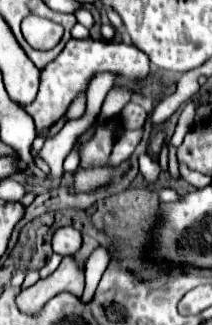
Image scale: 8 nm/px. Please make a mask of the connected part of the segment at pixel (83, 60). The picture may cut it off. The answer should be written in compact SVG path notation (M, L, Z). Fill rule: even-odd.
M92 37L70 39L68 45L62 49L62 53L40 71L38 97L32 103L22 105L22 109L26 113L30 113L30 117L36 123L36 129L42 131L42 129L58 123L66 115L72 101L78 95L86 95L90 81L98 73L104 73L104 71L136 83L148 75L150 61L148 61L146 53L142 53L134 45L126 45L122 41L102 41L102 39L92 39Z

